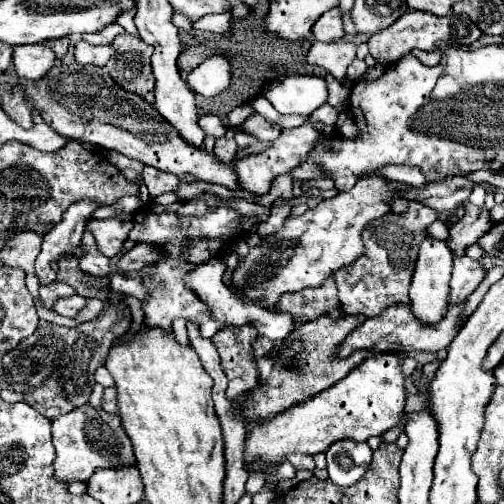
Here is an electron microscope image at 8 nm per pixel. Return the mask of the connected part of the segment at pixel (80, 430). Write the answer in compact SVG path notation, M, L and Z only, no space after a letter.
M91 403L53 419L53 445L57 451L53 463L55 479L61 481L87 481L95 469L115 469L137 463L131 439L121 427L121 417L109 415Z

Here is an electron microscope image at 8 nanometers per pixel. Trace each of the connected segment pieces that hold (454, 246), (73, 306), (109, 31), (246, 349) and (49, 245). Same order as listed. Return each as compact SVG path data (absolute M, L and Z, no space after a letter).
M469 205L459 223L449 225L449 237L445 239L445 243L453 251L453 257L461 257L465 255L465 249L469 245L475 245L479 237L483 237L489 229L491 229L489 211Z
M73 295L73 297L63 297L63 299L57 299L57 303L53 305L53 311L59 313L59 315L65 315L65 317L75 317L79 313L79 309L85 307L85 297L79 297L79 295Z
M111 23L111 25L107 25L103 31L99 31L99 33L91 33L91 35L81 35L81 39L85 39L85 41L89 41L89 43L93 43L93 45L109 45L117 35L121 35L121 33L125 33L117 23Z
M251 325L225 327L213 335L213 343L217 345L221 357L221 367L229 379L229 399L237 399L237 395L243 395L257 385L259 371L251 353L251 343L255 339L257 331Z
M93 201L73 203L65 211L61 223L57 223L43 237L41 253L37 255L37 261L35 261L35 275L39 277L41 285L49 285L55 281L55 271L51 269L51 263L59 261L65 251L73 253L73 249L81 243L85 221L89 219L89 215L95 209L97 209L97 203L93 203Z

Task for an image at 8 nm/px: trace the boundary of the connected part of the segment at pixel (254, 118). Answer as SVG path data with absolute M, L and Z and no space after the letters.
M255 113L241 125L241 129L249 135L255 135L259 141L275 141L283 127L277 123L271 123L265 117L261 117L259 113Z

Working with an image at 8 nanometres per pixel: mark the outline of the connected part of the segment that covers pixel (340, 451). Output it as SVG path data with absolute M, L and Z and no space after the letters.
M337 441L327 449L327 473L335 485L347 487L357 483L371 463L371 449L367 443Z

